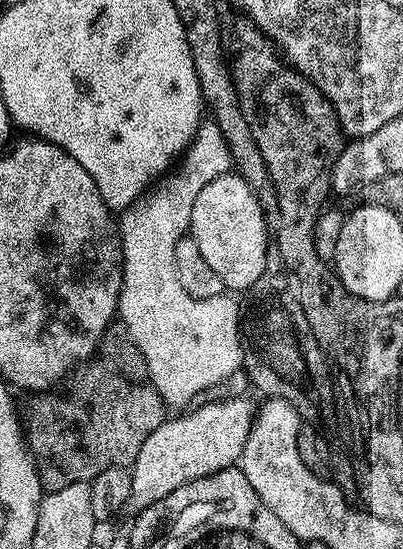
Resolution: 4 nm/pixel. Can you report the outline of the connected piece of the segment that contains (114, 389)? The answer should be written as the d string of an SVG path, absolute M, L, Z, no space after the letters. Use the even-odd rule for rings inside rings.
M99 360L84 365L74 375L75 383L67 395L39 392L27 407L22 407L27 448L35 458L44 491L69 488L69 484L78 482L90 483L109 468L134 466L141 444L165 421L165 403L154 386L130 382L110 365L104 365Z

